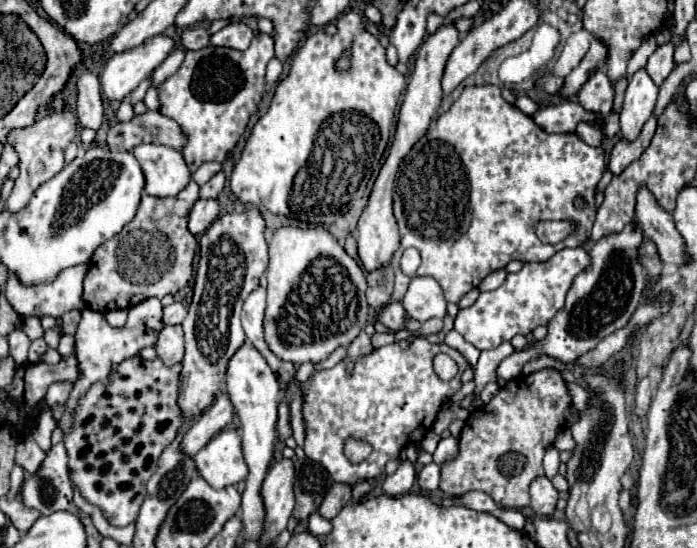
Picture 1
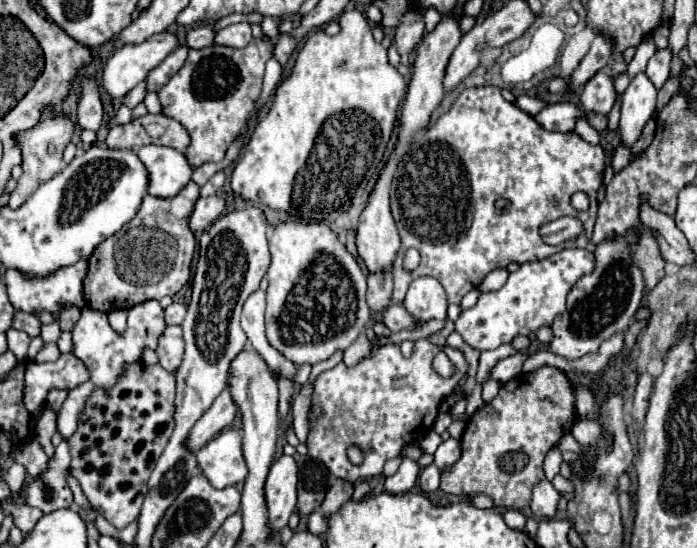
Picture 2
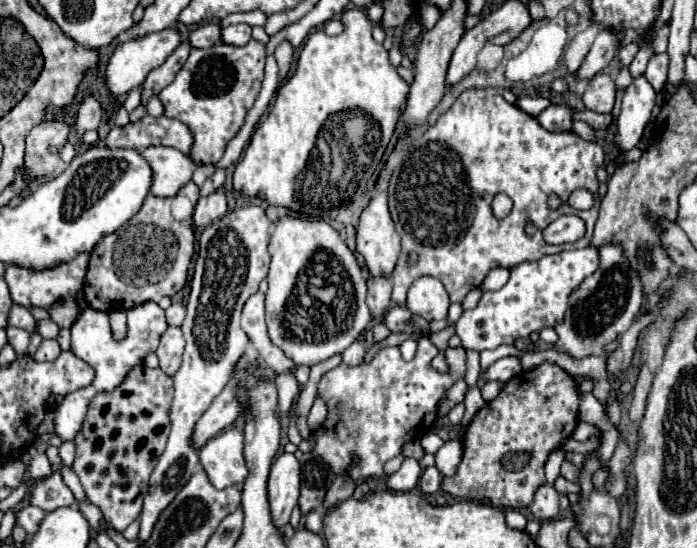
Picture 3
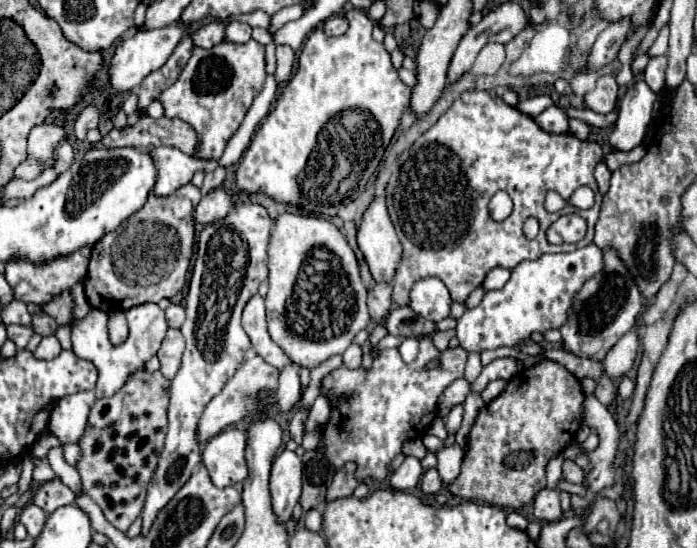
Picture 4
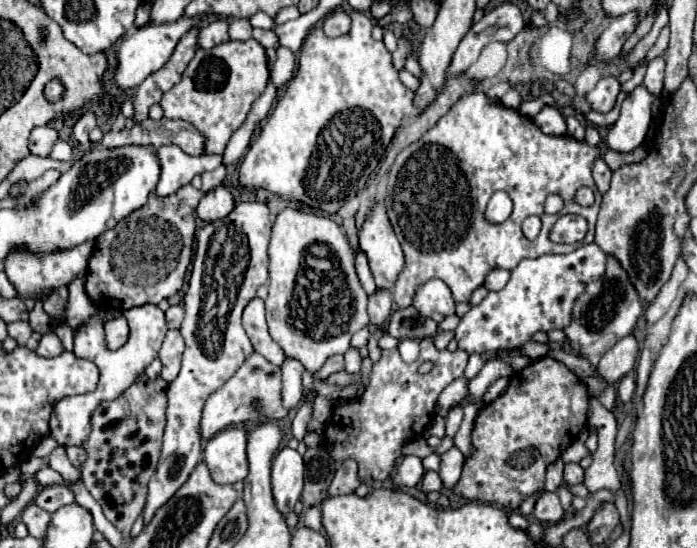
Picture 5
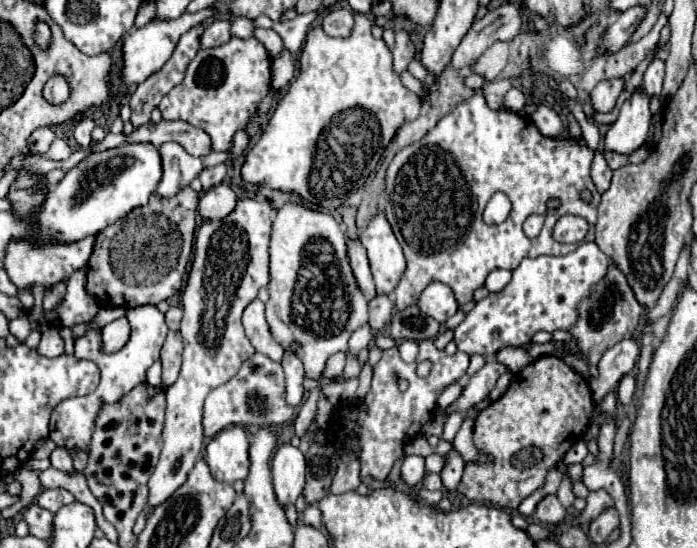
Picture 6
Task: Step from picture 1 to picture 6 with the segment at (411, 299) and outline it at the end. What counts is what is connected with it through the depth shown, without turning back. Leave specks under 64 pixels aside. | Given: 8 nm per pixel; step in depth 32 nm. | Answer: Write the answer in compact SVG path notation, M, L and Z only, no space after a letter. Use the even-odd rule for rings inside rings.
M432 282L426 286L426 290L420 294L418 300L420 310L426 316L432 316L434 320L438 320L440 324L444 324L450 316L456 314L458 304L456 298L452 296L452 288L448 288L442 282Z

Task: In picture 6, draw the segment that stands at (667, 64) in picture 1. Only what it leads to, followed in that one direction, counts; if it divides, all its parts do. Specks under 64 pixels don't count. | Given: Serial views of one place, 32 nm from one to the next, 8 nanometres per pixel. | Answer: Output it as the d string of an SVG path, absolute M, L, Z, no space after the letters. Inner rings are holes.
M654 58L644 72L642 88L646 90L648 96L660 96L662 82L664 82L664 62L660 58Z

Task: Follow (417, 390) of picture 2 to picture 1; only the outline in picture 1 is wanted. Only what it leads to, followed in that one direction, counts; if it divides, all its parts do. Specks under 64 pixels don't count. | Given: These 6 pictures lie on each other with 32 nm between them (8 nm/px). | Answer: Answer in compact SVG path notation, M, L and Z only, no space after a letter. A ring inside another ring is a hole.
M416 338L408 352L404 352L396 342L376 348L372 354L362 356L350 374L344 362L314 374L308 382L300 384L306 390L306 456L322 464L336 482L350 486L358 480L382 476L388 460L398 458L406 444L420 442L432 430L440 406L460 390L460 378L466 368L468 362L458 350L446 344L432 344L426 338ZM438 352L448 354L458 364L458 376L448 382L440 380L432 370L432 358ZM348 438L372 446L372 452L364 462L352 464L344 456L344 442Z

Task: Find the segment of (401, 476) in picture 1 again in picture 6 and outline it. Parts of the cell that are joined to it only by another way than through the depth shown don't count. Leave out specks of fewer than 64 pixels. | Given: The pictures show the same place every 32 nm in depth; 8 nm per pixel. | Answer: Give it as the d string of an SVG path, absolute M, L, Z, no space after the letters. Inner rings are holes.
M406 456L404 462L402 462L400 476L408 486L418 486L426 476L424 458L422 456Z

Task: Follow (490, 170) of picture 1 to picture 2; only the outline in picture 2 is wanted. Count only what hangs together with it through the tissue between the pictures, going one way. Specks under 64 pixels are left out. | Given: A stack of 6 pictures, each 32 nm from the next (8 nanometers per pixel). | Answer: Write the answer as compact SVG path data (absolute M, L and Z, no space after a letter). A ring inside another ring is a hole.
M482 86L482 88L466 88L458 98L456 102L452 104L452 108L442 114L434 126L430 126L420 138L414 138L412 146L408 148L408 152L404 154L402 162L398 164L398 170L394 174L394 180L392 180L392 188L390 188L390 208L392 208L392 216L396 220L396 228L400 232L400 238L402 238L402 246L400 246L400 252L394 260L394 268L392 268L392 274L394 274L394 294L392 294L392 302L394 304L402 304L404 302L404 296L406 296L406 290L408 286L412 284L412 280L420 278L420 276L432 276L436 280L442 282L446 294L448 294L448 300L454 302L454 304L460 304L460 300L464 298L464 294L468 294L472 288L478 288L480 282L486 278L488 272L496 270L496 268L506 268L510 266L512 262L516 264L524 264L524 262L534 262L534 260L542 260L546 256L552 256L560 250L566 250L566 248L586 248L590 244L590 238L592 238L592 228L594 228L594 222L596 222L596 212L598 212L598 200L596 200L596 194L598 194L598 188L600 188L600 172L604 170L604 150L600 146L594 146L594 144L588 144L586 140L582 140L578 134L574 132L548 132L544 128L538 126L538 122L522 112L518 106L506 102L500 94L500 88L496 86ZM578 190L584 190L588 192L590 196L590 208L586 212L578 212L570 206L570 196ZM496 198L508 198L510 200L510 208L504 212L504 214L498 214L496 208L494 208L494 202ZM562 216L576 216L584 222L584 232L582 236L578 236L576 240L572 242L564 242L560 246L548 246L542 236L540 236L540 228L546 224L546 222L552 222L556 218L562 218ZM408 248L416 248L420 252L420 264L416 270L408 272L404 268L404 254Z

